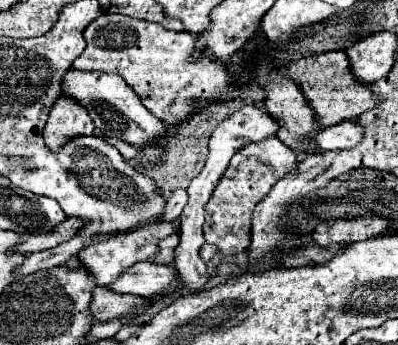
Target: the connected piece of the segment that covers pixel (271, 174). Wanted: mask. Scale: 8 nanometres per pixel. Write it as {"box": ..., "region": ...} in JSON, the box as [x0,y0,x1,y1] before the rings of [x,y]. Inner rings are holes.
{"box":[204,136,296,254],"region":[[[276,136],[266,138],[264,142],[250,142],[240,148],[218,182],[212,198],[206,204],[206,222],[204,238],[208,244],[214,244],[224,254],[240,254],[250,244],[250,216],[256,204],[268,196],[268,190],[288,172],[296,168],[296,152],[284,146]]]}

